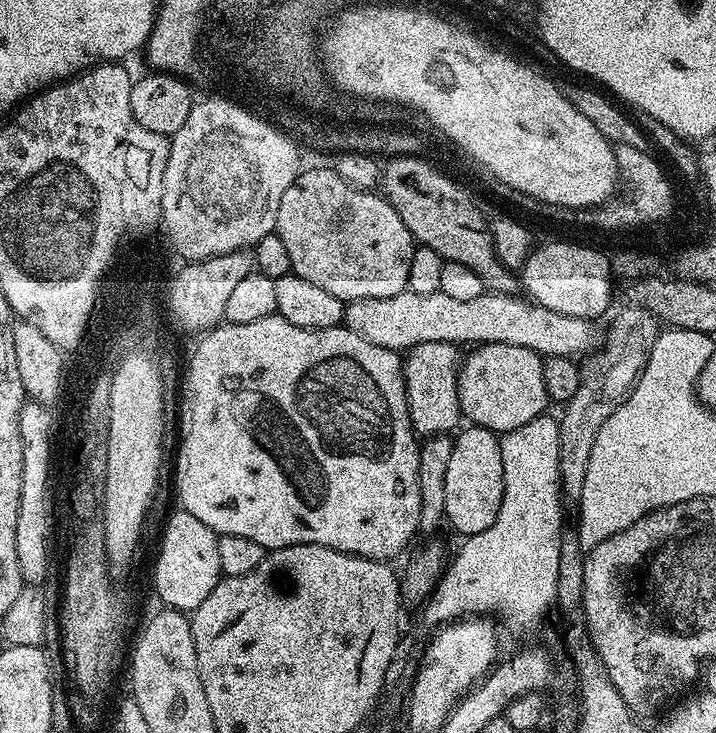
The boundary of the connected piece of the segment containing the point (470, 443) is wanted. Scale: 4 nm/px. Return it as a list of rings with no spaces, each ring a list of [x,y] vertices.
[[[464,427],[455,433],[450,466],[446,466],[444,515],[447,523],[452,523],[453,530],[461,532],[461,537],[467,538],[474,534],[482,534],[482,530],[490,530],[490,526],[494,526],[498,510],[502,506],[504,479],[500,436],[488,428]]]

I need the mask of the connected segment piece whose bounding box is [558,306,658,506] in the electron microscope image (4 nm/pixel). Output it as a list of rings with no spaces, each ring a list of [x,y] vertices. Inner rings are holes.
[[[627,306],[612,320],[612,325],[608,328],[608,333],[603,333],[602,343],[595,350],[587,353],[580,364],[580,385],[578,391],[574,393],[574,398],[570,398],[568,403],[563,405],[559,413],[560,421],[560,449],[558,450],[558,470],[560,471],[560,490],[565,501],[568,500],[572,506],[579,505],[582,498],[582,482],[586,480],[586,466],[590,466],[590,450],[594,448],[594,438],[598,436],[598,430],[602,428],[602,422],[622,406],[622,402],[632,393],[632,387],[636,384],[640,372],[646,366],[646,358],[652,349],[652,343],[656,341],[657,329],[652,327],[658,321],[651,312],[644,308]]]

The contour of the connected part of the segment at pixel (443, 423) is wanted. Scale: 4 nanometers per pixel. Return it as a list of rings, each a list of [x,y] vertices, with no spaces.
[[[422,342],[418,346],[407,349],[403,357],[404,393],[408,399],[412,431],[417,437],[427,438],[448,434],[461,423],[462,413],[456,389],[456,378],[462,356],[461,353],[456,352],[459,351],[455,344]]]

